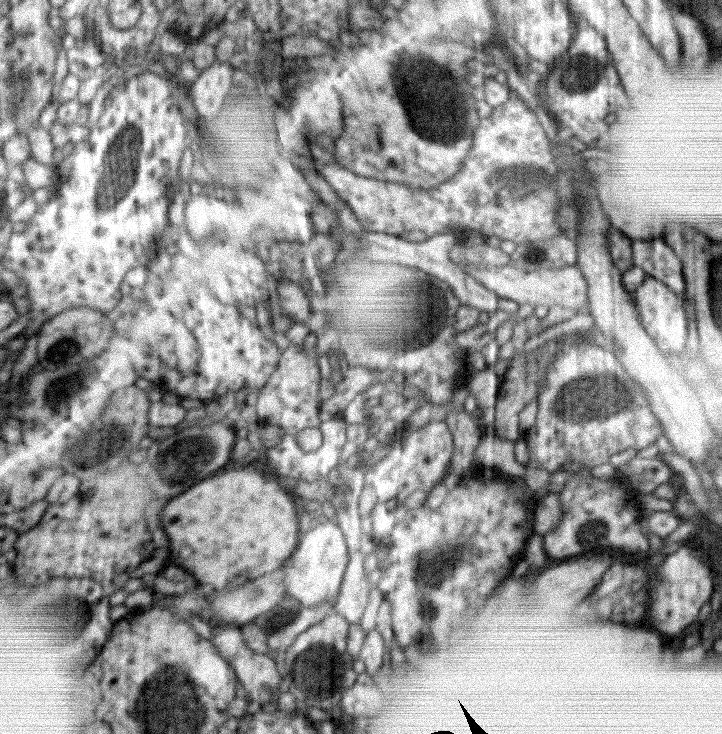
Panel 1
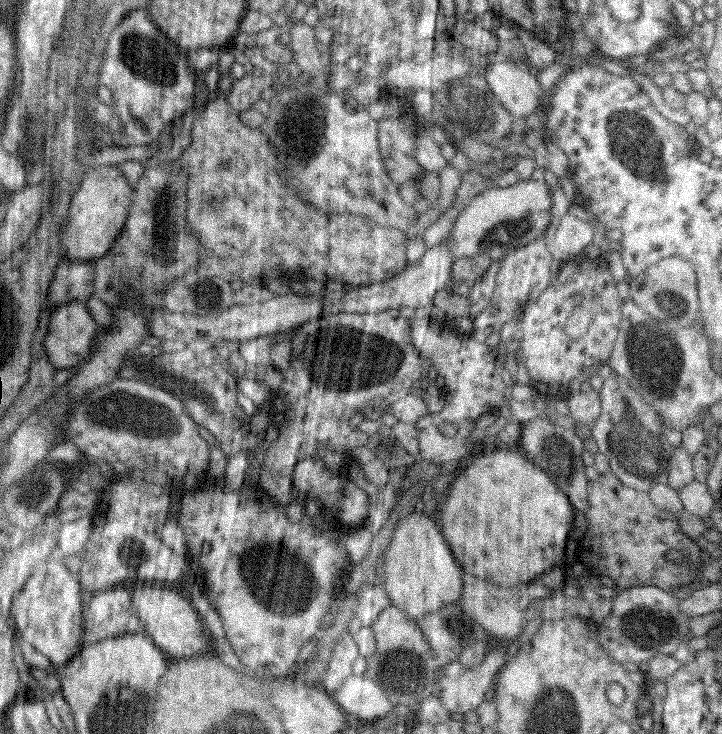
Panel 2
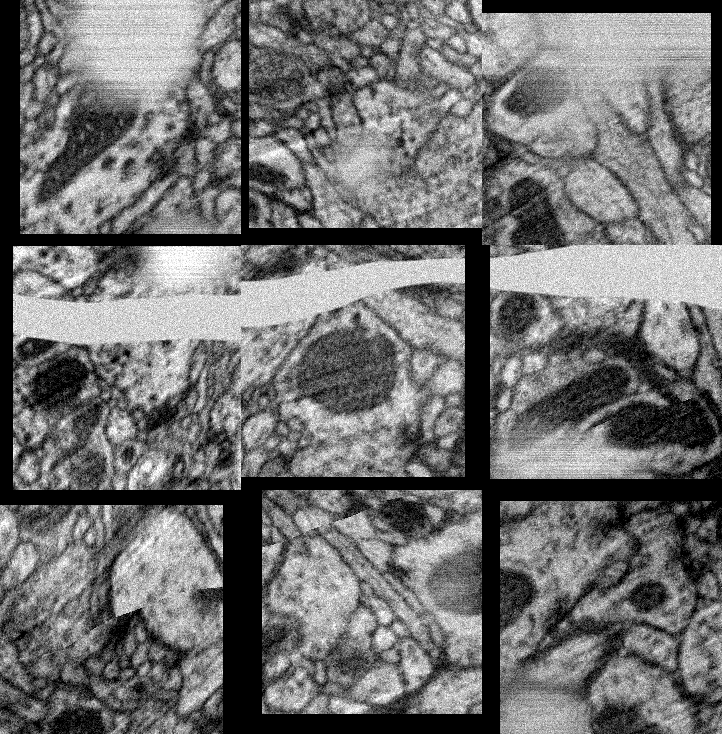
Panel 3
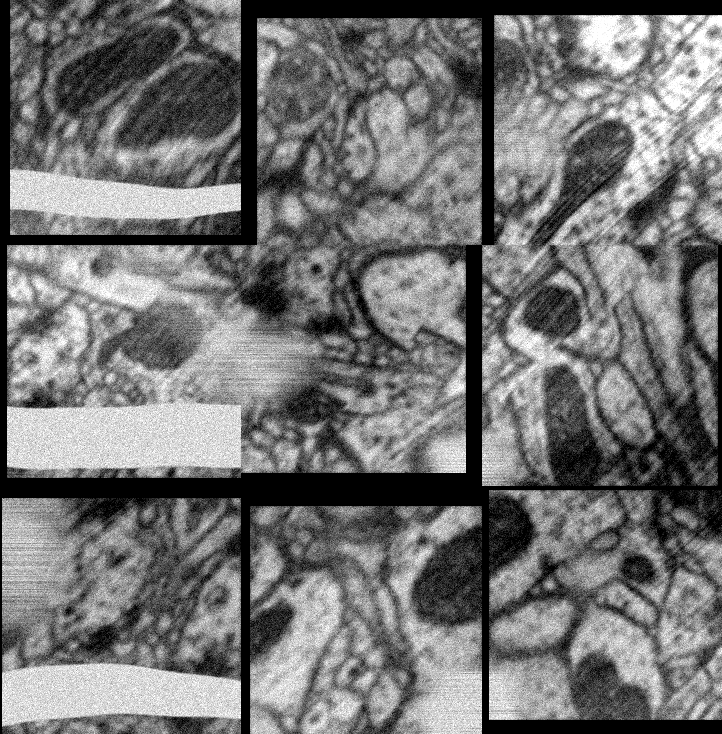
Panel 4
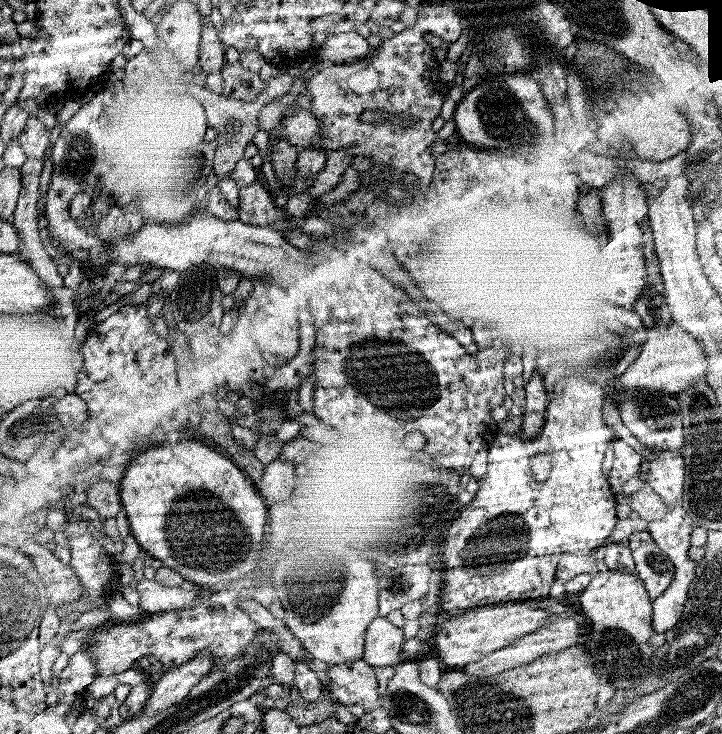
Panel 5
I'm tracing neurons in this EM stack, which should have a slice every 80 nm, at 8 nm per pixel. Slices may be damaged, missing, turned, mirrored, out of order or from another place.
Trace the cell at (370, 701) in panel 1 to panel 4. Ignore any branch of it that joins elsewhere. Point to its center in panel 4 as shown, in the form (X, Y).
(336, 712)

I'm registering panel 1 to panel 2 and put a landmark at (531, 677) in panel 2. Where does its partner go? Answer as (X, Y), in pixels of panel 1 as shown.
(191, 670)

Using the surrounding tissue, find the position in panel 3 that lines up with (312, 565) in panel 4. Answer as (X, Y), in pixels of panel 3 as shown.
(312, 539)

